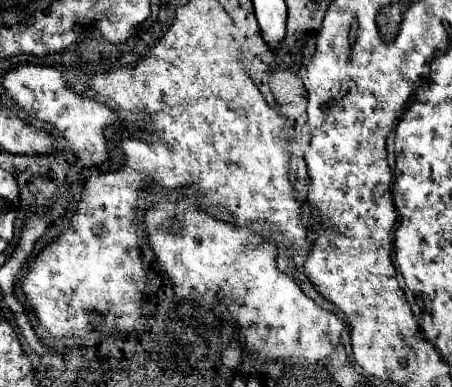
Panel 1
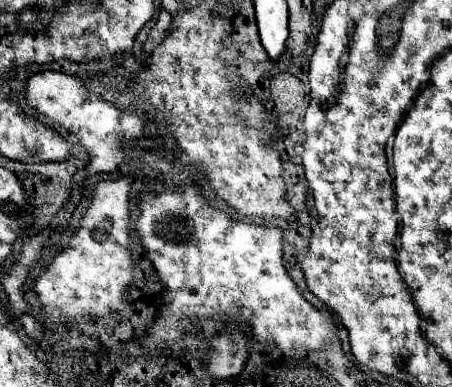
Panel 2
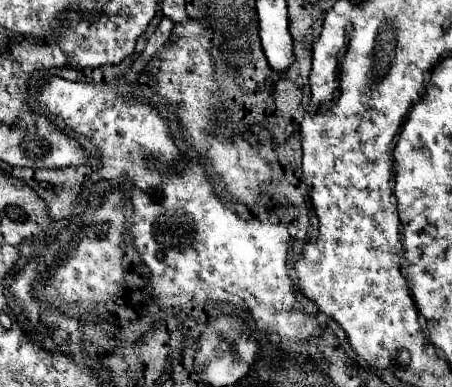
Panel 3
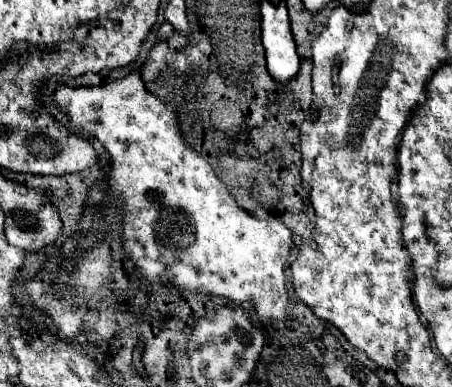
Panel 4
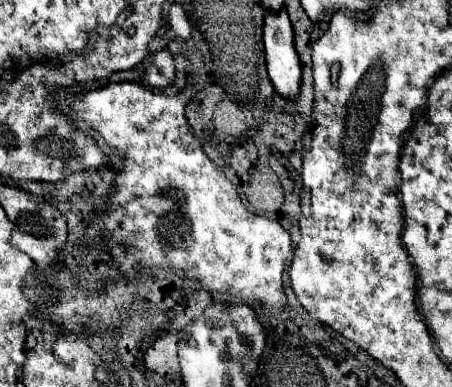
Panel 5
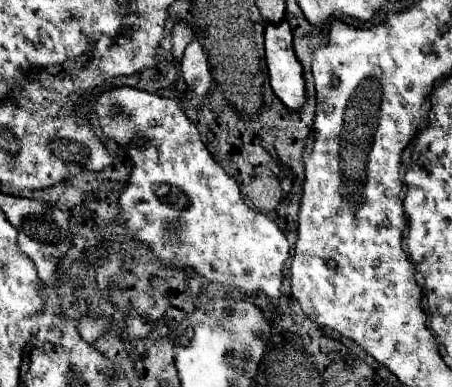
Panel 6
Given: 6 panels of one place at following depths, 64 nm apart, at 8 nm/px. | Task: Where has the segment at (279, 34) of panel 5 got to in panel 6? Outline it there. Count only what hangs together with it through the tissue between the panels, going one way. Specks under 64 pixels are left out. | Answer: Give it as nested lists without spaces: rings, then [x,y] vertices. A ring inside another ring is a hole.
[[[286,20],[266,24],[266,64],[274,94],[290,108],[300,110],[306,102],[302,64],[292,48],[292,30]]]

